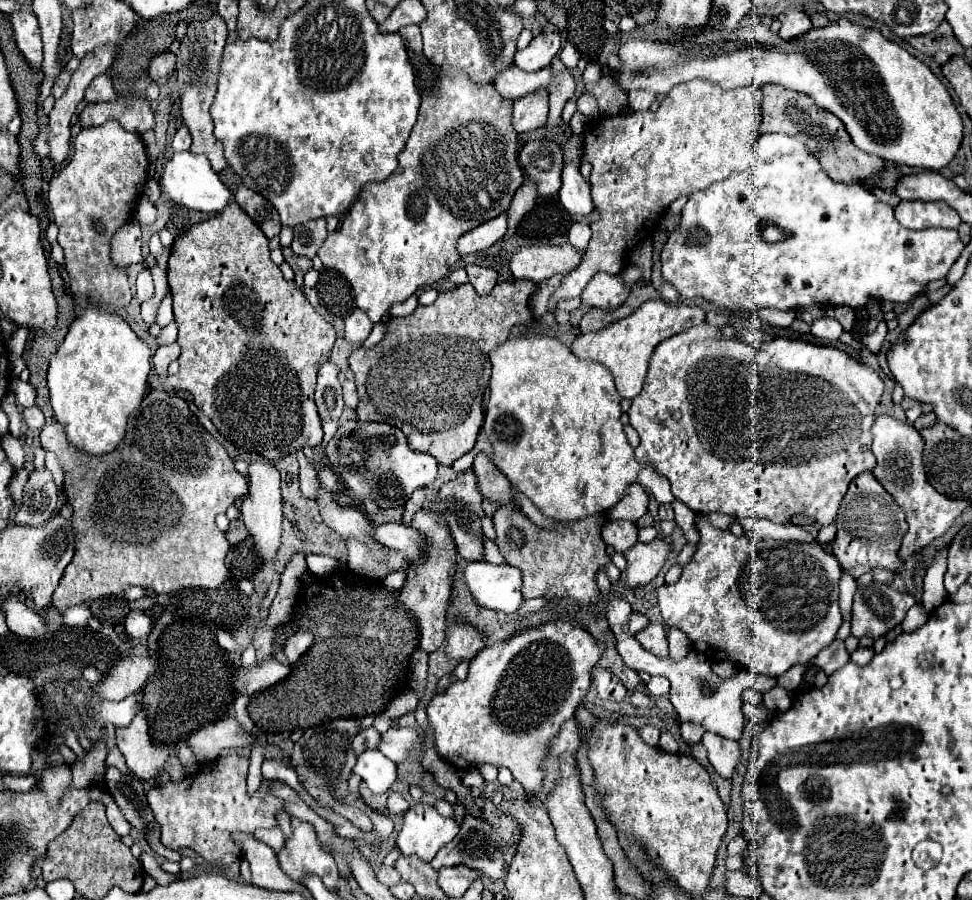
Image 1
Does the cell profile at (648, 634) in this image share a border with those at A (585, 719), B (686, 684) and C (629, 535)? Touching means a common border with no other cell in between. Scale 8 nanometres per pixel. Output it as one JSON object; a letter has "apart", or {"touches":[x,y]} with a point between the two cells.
{"A":"apart","B":{"touches":[648,650]},"C":"apart"}

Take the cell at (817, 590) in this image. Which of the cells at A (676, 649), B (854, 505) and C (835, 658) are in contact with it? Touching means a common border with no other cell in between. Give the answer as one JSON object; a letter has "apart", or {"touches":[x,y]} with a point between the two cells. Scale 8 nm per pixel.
{"A":{"touches":[683,633]},"B":{"touches":[837,560]},"C":{"touches":[822,649]}}

